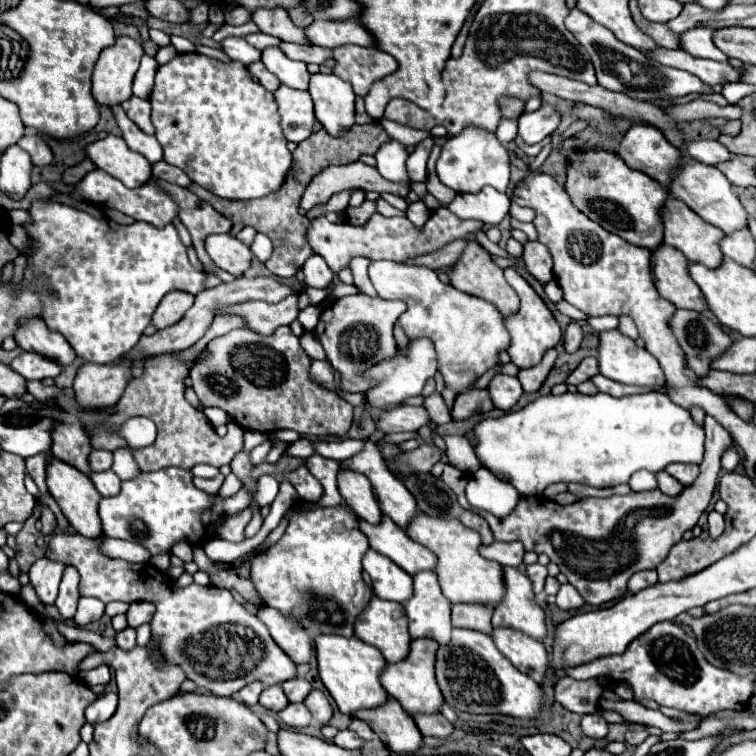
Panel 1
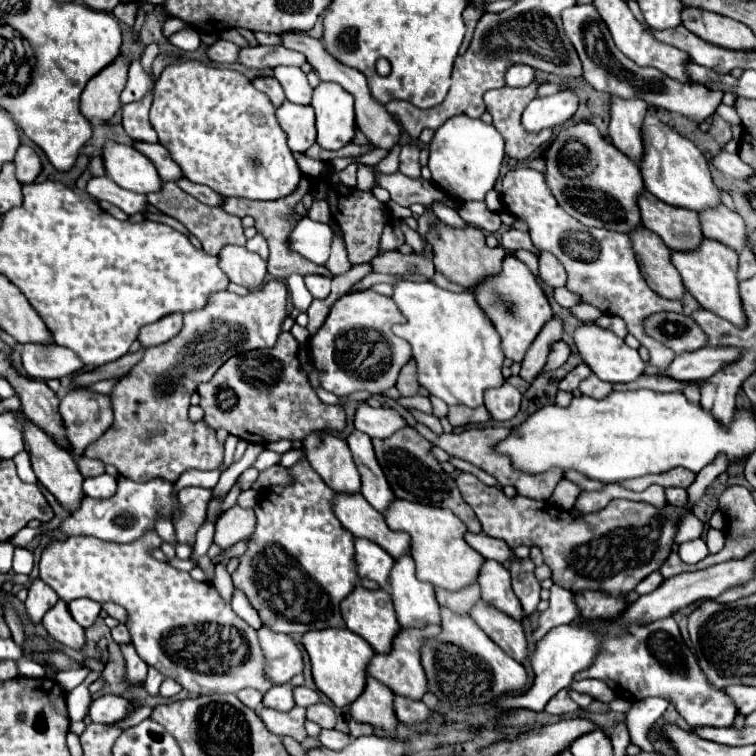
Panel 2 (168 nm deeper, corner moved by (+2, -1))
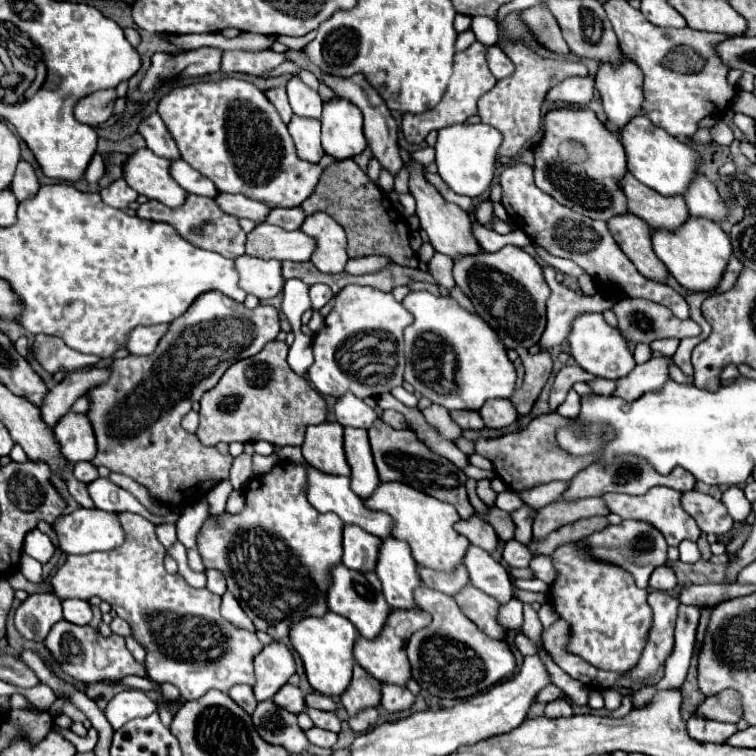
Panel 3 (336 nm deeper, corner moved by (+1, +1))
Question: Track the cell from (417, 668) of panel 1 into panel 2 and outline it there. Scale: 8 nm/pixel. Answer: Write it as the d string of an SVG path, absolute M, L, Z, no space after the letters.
M423 626L423 628L401 628L393 638L393 646L389 654L373 654L371 662L367 664L367 674L377 678L385 684L393 694L401 694L413 700L421 700L427 692L427 678L423 676L423 666L419 664L419 648L423 640L439 634L439 626Z

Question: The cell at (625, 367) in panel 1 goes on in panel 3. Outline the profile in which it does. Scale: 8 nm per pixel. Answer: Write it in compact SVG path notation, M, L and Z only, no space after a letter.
M582 314L572 322L572 334L568 336L572 356L582 366L586 372L598 376L598 378L608 378L608 380L618 380L624 378L632 368L636 366L634 354L626 346L626 340L622 338L618 328L612 328L606 324L602 314Z

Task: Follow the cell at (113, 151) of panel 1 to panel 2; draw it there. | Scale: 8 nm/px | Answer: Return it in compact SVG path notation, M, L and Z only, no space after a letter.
M107 142L103 148L103 160L107 176L125 190L149 194L159 192L163 186L153 162L133 146Z

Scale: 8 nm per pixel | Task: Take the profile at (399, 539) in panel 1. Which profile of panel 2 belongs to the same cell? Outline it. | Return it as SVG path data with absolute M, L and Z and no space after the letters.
M335 492L333 504L333 514L353 536L379 544L393 558L399 558L399 554L409 554L411 538L405 532L391 530L385 524L383 514L375 512L375 508L371 508L361 494Z

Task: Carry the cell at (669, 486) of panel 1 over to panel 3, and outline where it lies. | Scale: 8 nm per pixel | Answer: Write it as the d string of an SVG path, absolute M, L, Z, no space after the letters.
M688 490L688 492L682 492L680 502L682 502L682 508L698 522L700 530L706 534L716 534L716 536L726 534L734 524L724 504L708 494Z

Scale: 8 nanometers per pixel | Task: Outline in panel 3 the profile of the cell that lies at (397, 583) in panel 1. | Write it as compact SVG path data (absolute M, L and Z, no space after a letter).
M344 526L344 556L342 562L360 572L372 572L378 562L378 550L380 550L380 538L368 534L360 526Z

